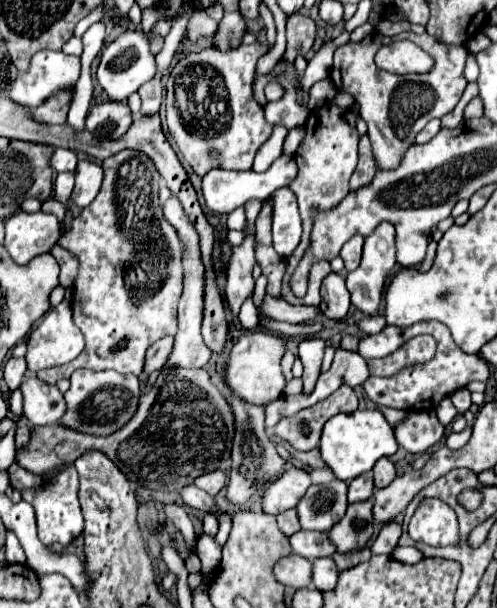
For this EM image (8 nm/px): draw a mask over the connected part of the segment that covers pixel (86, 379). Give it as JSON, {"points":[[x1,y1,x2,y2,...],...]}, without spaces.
{"points":[[76,370,70,378,70,388,64,394,66,412,62,416,62,426,92,434,92,436,110,436,132,420,138,410,140,400,140,380,134,374,114,374,110,370]]}

